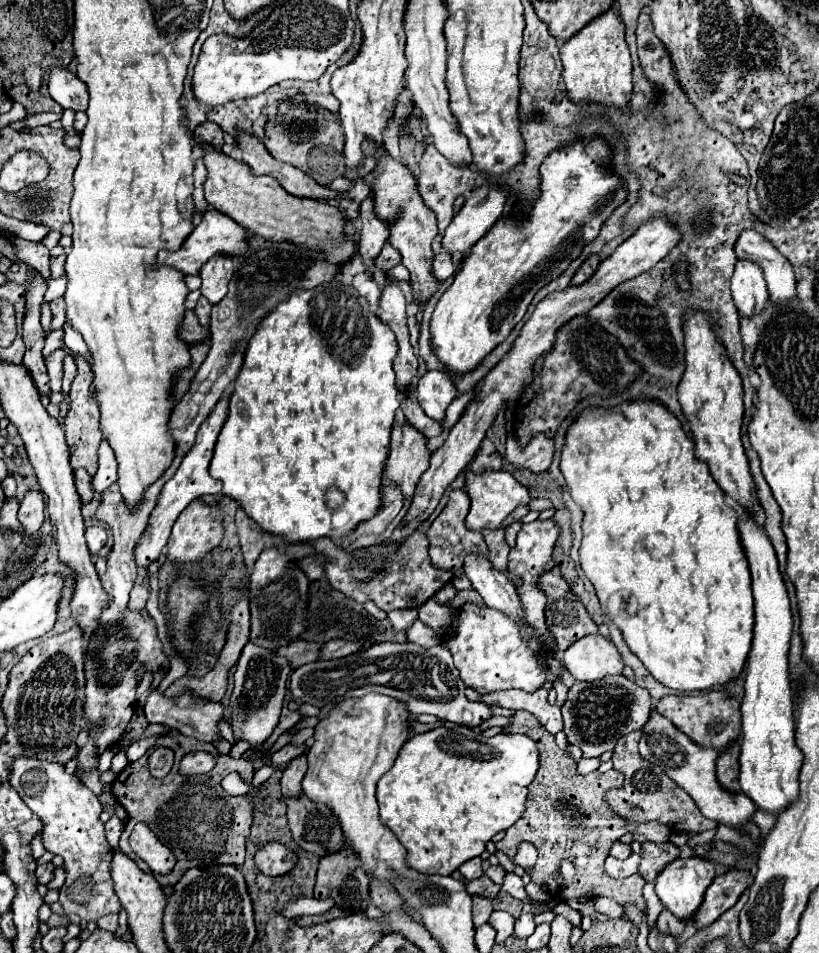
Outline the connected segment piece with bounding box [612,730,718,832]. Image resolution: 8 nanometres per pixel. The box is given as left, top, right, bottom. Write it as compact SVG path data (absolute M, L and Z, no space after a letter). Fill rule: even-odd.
M636 730L636 732L628 734L628 736L622 736L618 740L618 744L614 748L614 756L612 756L614 770L624 774L624 784L622 786L628 790L626 792L628 800L636 804L634 810L648 810L652 820L664 822L670 828L676 828L676 830L682 830L682 832L704 832L704 830L716 828L718 824L714 820L704 818L700 814L700 810L696 808L696 802L678 784L674 784L674 780L670 780L660 766L654 766L652 762L644 760L638 754L640 736L642 736L640 730ZM678 815L682 815L682 817L678 819Z

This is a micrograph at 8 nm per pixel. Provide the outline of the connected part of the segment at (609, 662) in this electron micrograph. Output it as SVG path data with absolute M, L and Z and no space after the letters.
M592 634L582 636L564 652L564 666L576 680L594 682L606 674L622 674L624 660L610 638Z

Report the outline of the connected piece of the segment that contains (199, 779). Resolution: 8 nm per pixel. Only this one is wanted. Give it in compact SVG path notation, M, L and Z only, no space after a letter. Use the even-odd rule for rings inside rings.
M166 734L166 736L160 736L152 748L150 748L140 760L128 764L128 766L116 776L116 780L112 782L112 794L114 794L114 798L116 798L116 802L126 810L126 814L128 814L128 822L126 822L126 826L124 826L124 830L122 830L122 836L120 836L120 850L124 850L124 854L126 854L128 858L132 858L132 860L142 868L142 872L152 874L150 868L148 868L148 864L146 864L144 860L140 860L140 858L132 852L132 848L130 848L130 844L128 844L128 836L130 836L134 824L144 822L144 824L148 824L148 828L156 834L156 838L158 838L162 844L166 844L166 846L174 852L174 856L178 858L178 864L176 864L176 868L174 868L172 874L166 874L166 876L154 874L154 878L156 878L156 882L158 882L160 886L174 886L188 868L196 868L196 866L232 864L232 866L238 866L238 868L240 868L242 862L244 862L244 854L246 854L246 848L244 848L244 846L246 846L246 836L250 834L250 824L252 824L252 796L258 792L258 788L252 786L252 776L254 776L252 762L248 762L248 760L244 760L244 758L236 760L236 758L232 758L232 756L220 756L220 754L214 752L214 750L216 750L214 744L206 744L206 742L200 742L200 740L190 738L190 736L184 736L184 734L178 734L178 736L168 736L168 734ZM158 746L168 746L168 748L174 750L174 766L172 766L172 770L168 772L168 776L164 776L164 778L154 778L154 776L148 772L148 756L152 754L152 748L158 748ZM190 750L206 750L206 752L212 752L214 758L216 758L216 766L214 766L210 772L206 772L206 774L196 774L196 776L182 776L182 774L178 774L180 760L182 760L182 756L186 756ZM230 772L238 772L240 778L242 778L248 786L252 786L252 788L248 790L248 794L244 794L244 796L230 796L228 792L222 790L220 780L222 780L226 774L230 774Z

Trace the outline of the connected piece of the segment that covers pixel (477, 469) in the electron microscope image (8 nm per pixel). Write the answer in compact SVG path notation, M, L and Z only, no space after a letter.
M484 438L482 444L480 444L480 448L478 448L476 454L474 454L474 460L468 464L468 468L470 468L474 474L484 472L486 468L490 468L490 470L500 470L500 468L502 468L502 456L500 456L498 450L494 448L494 444L492 444L488 438Z

